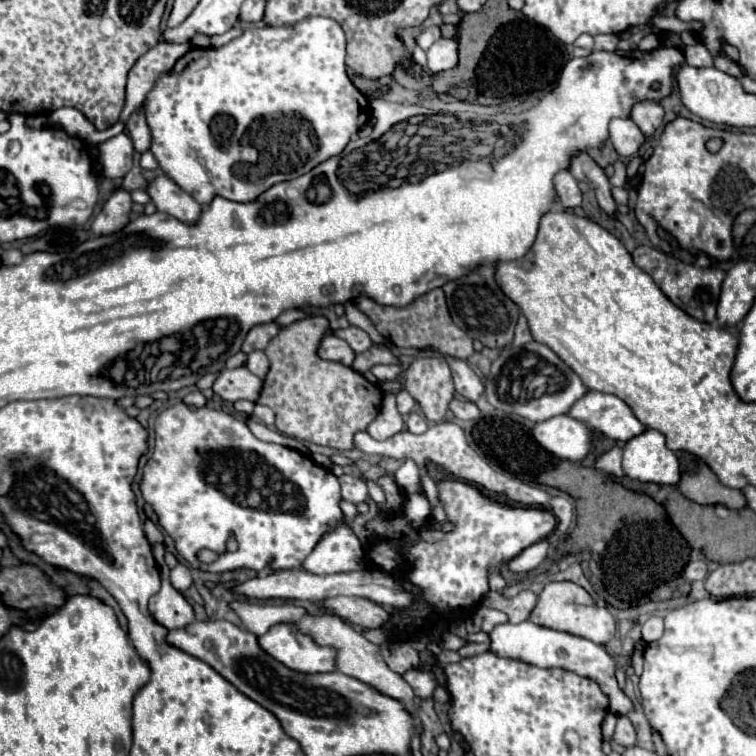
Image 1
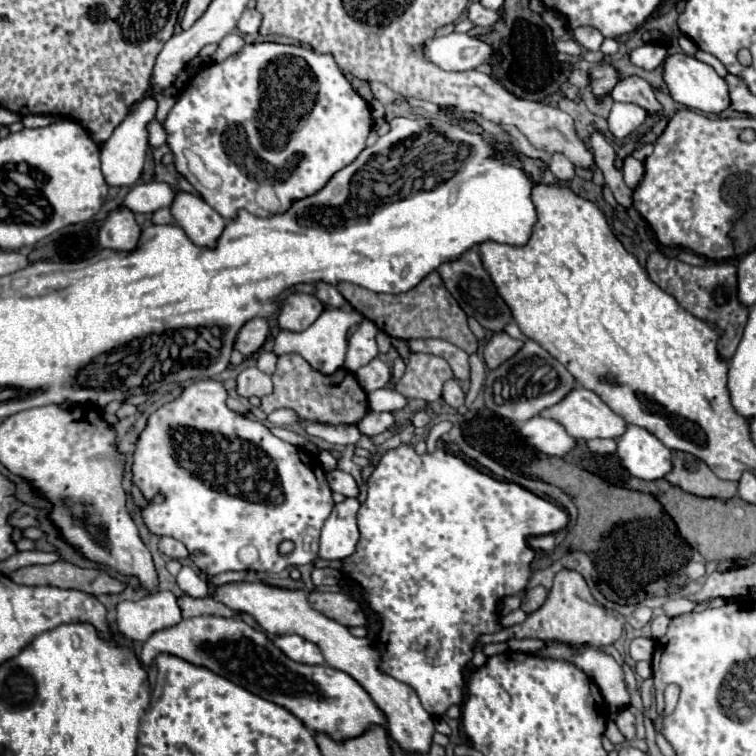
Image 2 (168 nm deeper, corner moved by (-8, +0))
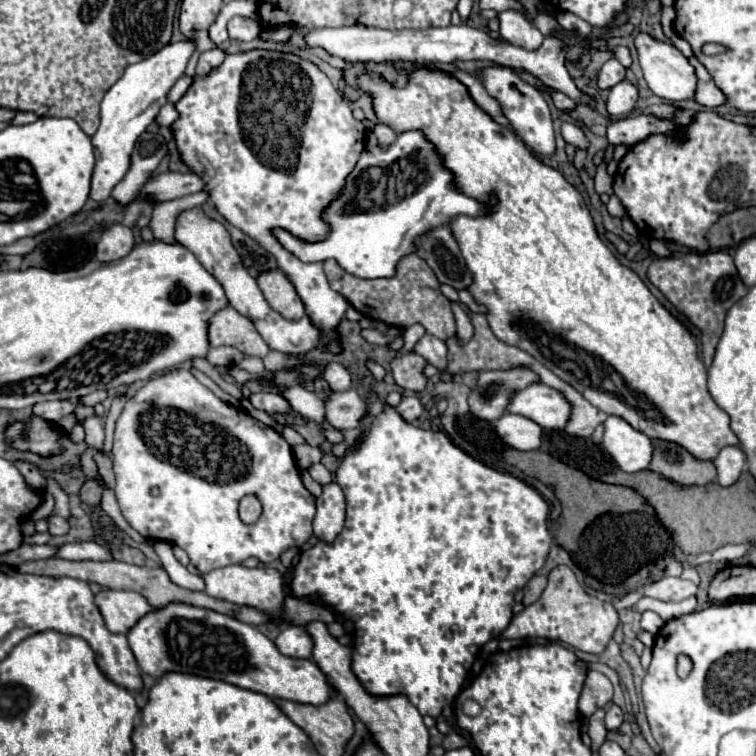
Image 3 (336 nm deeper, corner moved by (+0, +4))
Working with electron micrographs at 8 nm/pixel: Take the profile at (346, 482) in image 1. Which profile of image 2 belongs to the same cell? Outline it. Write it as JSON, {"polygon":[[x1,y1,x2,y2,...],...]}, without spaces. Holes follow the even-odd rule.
{"polygon":[[339,469,329,471,329,473,327,473,327,481,329,481,331,491,341,493,341,495,345,495,345,497,357,497,357,493,359,493,357,483,353,481,353,477,351,477,349,473,339,471]]}

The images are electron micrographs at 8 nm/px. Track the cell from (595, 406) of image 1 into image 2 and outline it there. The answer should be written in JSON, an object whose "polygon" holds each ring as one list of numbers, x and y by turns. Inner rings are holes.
{"polygon":[[581,385,571,389,559,403,543,409,541,417,557,421,575,439,593,439,593,437,611,437,611,439,615,439,615,437,621,437,621,433,627,427,627,423,621,421,621,417,617,417,617,413,613,413,593,391,581,389]]}

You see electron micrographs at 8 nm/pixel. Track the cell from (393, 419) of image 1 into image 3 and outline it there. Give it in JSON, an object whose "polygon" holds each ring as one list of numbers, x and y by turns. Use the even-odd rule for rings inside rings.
{"polygon":[[355,387,343,393,331,393,325,407,327,421,341,431,361,427,361,421,367,415,367,401,355,391]]}

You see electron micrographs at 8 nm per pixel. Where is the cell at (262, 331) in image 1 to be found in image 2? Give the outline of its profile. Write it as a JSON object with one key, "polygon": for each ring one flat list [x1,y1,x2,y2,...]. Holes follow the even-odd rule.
{"polygon":[[249,319,237,333,237,339,235,339,235,349,241,351,243,355,251,355,255,351,261,349,261,345,265,343,265,335,269,333,269,323,267,319]]}

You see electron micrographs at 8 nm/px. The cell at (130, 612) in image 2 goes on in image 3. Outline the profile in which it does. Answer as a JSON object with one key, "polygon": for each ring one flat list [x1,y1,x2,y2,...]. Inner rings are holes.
{"polygon":[[105,589,95,595,95,603,105,619,105,625,111,633,129,633,129,629,155,607,135,591,111,591]]}

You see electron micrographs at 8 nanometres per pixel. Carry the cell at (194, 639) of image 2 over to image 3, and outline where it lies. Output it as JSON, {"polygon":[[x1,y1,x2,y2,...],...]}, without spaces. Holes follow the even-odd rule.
{"polygon":[[169,603,139,619,127,639,141,671,155,679,167,671,191,673,303,705,325,705,329,693,337,693,317,663,281,655,275,643,253,625,211,609]]}

